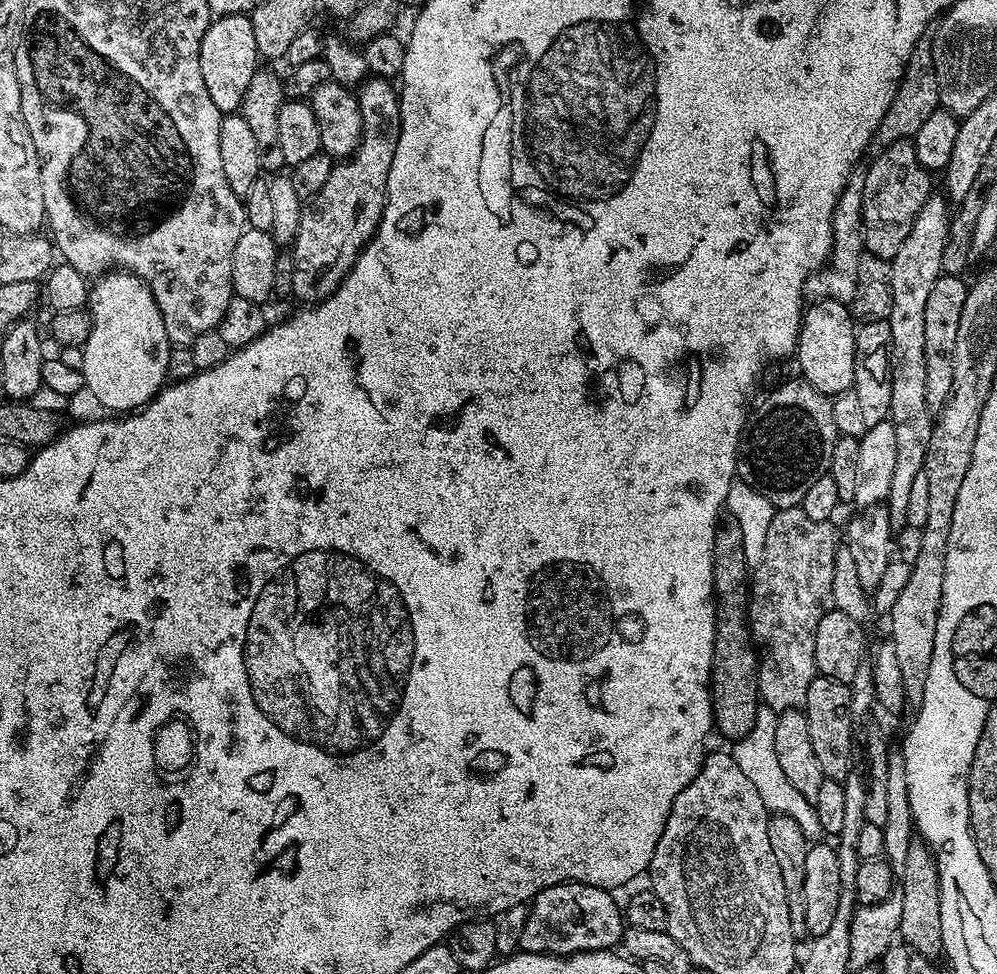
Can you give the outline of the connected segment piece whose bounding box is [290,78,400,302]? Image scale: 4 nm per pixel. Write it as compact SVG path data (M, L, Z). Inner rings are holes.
M368 78L359 85L358 99L364 133L353 156L333 163L330 179L304 205L302 222L290 245L294 282L292 296L300 302L322 302L343 284L358 254L372 240L384 213L390 162L400 137L400 98L384 78Z

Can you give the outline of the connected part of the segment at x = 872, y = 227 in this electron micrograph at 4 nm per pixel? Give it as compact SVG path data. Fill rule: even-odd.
M911 139L899 140L887 145L880 151L884 152L878 153L873 158L872 165L868 168L868 173L865 174L864 180L862 179L862 191L864 194L864 246L871 255L880 256L884 260L891 261L892 256L898 254L902 242L906 242L906 234L910 234L910 226L914 226L914 222L918 218L918 210L922 210L926 198L933 195L933 177L918 162Z

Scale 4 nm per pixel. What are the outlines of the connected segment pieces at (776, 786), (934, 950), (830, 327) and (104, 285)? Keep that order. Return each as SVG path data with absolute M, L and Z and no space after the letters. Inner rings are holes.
M761 707L755 718L755 724L751 732L740 740L733 743L731 747L732 757L738 764L742 774L754 785L754 790L762 797L762 802L767 806L769 813L794 818L800 826L802 832L809 840L819 839L823 832L821 823L818 821L815 805L808 800L804 794L795 789L794 784L786 778L782 771L782 766L778 763L778 754L774 749L774 731L776 727L777 713L772 708Z
M914 842L906 855L906 864L898 889L902 892L902 920L899 935L903 943L911 949L929 958L939 957L944 951L942 942L942 910L940 897L942 881L936 869L936 858L932 849L923 842Z
M818 300L809 303L802 313L800 336L796 339L794 360L800 363L799 375L814 390L826 397L852 391L854 358L856 357L856 330L849 305L837 300Z
M112 270L90 288L92 329L84 350L84 386L112 414L139 410L160 393L169 379L168 363L174 347L166 334L162 314L148 285L138 276Z

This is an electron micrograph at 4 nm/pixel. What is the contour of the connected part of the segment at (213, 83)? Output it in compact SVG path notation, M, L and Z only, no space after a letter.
M247 15L218 16L213 19L200 40L200 69L202 82L206 82L206 90L220 113L239 113L246 90L250 90L250 80L258 71L261 60L258 42L254 42L254 26Z

